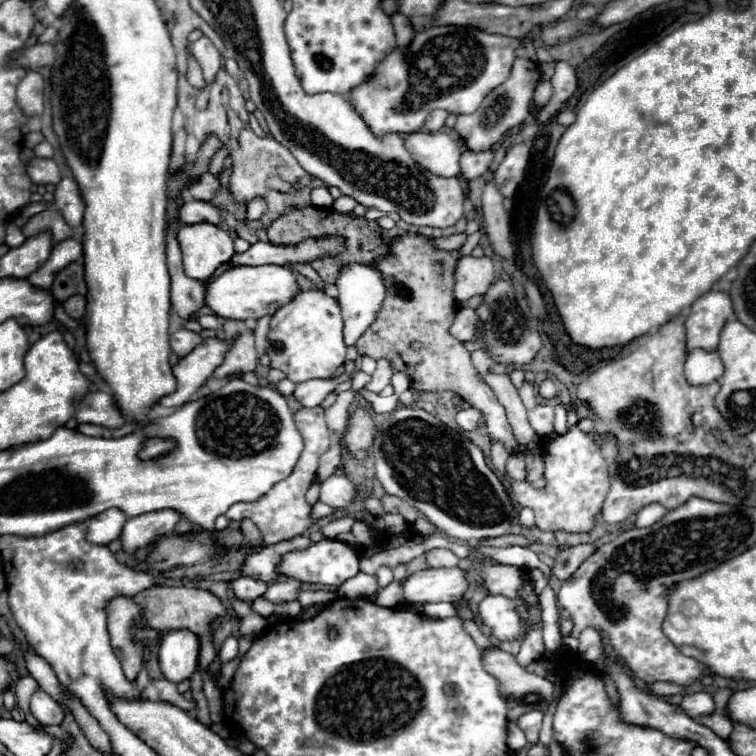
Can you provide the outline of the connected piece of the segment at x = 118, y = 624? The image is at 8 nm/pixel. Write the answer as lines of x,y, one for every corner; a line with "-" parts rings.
117,596
107,606
107,626
111,636
111,646
121,660
123,674
129,682
133,682
143,668
143,642
133,642
131,632
141,622
141,608
127,596

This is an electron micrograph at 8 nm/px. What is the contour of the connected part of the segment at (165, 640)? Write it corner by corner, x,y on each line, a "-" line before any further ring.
169,630
159,640
159,668
171,682
181,682
195,672
199,640
189,630

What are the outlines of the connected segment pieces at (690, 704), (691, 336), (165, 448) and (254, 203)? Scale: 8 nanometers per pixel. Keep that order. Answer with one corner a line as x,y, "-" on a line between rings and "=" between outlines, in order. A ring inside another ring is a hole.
707,692
689,694
689,696
683,696
679,708
681,708
687,716
691,716
691,718
707,716
707,714
713,714
713,698
711,698
711,694
707,694
=
707,292
691,304
691,312
685,318
685,342
687,352
703,348
713,352
719,342
723,324
733,314
733,304
725,292
=
149,438
141,450
141,458
157,458
157,456
163,456
165,452
169,452
173,448
173,442
171,440
165,440
165,438
=
253,198
247,204
247,220
259,220
265,212
265,198

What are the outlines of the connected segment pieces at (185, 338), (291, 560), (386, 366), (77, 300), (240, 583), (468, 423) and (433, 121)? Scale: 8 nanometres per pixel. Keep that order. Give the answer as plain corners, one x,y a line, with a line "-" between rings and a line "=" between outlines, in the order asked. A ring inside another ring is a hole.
181,328
175,334
171,334
169,344
171,344
171,350
177,356
187,356
195,346
201,344
201,336
197,332
191,332
187,328
=
325,538
325,540
319,540
319,542
311,544
305,550
285,554
283,562
277,566
277,572
283,574
283,576
291,576
299,582
341,586
347,578
353,578
359,572
359,550
355,546
345,544
345,542
=
379,360
372,381
366,388
371,391
381,392
386,385
390,384
390,374
393,374
390,363
386,360
=
71,296
63,302
63,308
65,312
75,318
75,320
83,320
85,316
85,296
=
237,578
231,582
231,588
233,588
235,598
243,602
251,602
265,592
265,584
259,580
251,580
251,578
=
475,408
459,410
459,412
457,412
457,416
455,416
455,422
459,424
459,428
461,428
461,430
471,432
471,430
475,430
475,428
479,426
479,422
481,422
481,412
479,412
479,410
475,410
=
433,110
429,116
427,116
427,122
425,122
425,130
427,132
437,132
439,128
443,128
443,124
445,124
445,118
447,118
449,114
445,112
445,110

